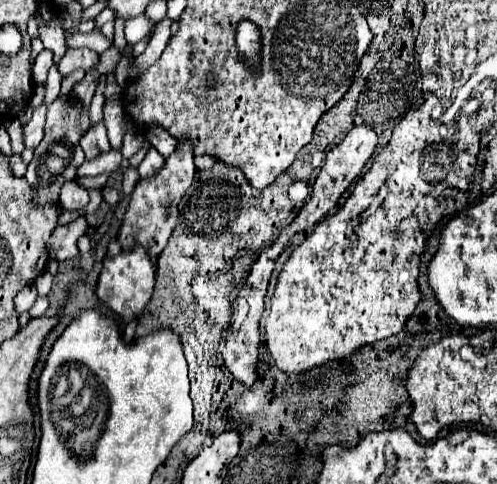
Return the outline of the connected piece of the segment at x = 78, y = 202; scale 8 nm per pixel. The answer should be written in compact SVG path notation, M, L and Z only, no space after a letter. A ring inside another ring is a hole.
M75 179L73 181L67 181L67 185L61 187L59 203L61 203L61 209L67 209L67 211L83 209L89 203L87 189L83 189Z

